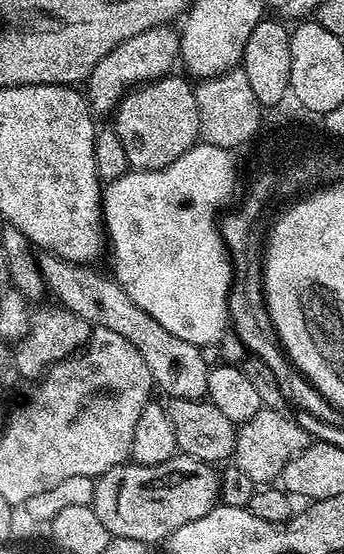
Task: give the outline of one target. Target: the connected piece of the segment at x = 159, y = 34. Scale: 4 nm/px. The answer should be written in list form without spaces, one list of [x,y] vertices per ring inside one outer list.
[[[172,26],[152,27],[143,33],[135,33],[135,37],[127,37],[127,41],[115,45],[115,49],[111,49],[111,53],[107,53],[107,57],[103,57],[89,74],[87,99],[92,110],[112,112],[134,87],[153,83],[170,74],[178,66],[180,57],[181,37]]]

